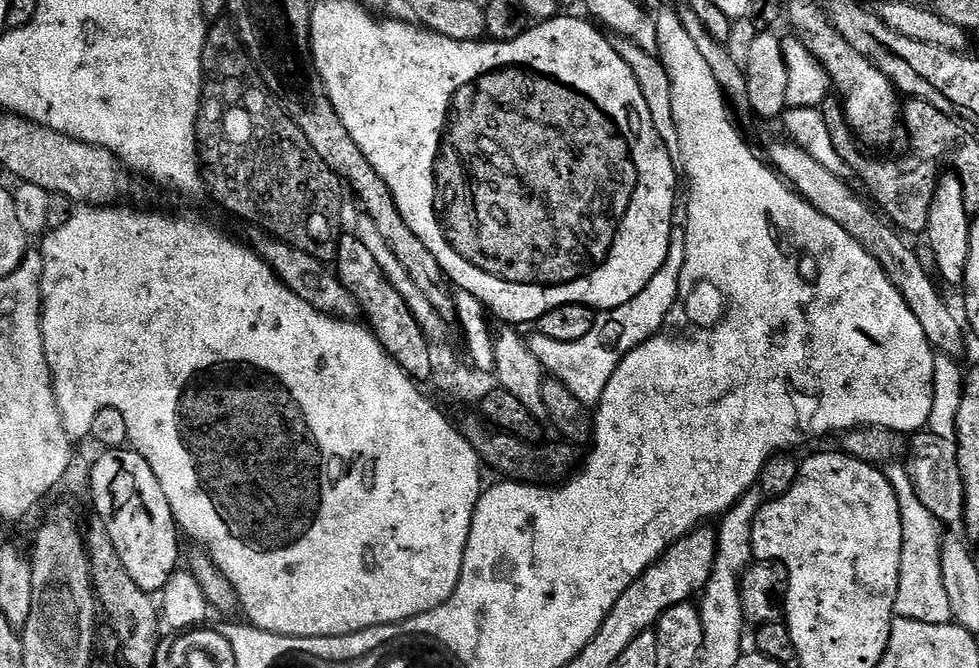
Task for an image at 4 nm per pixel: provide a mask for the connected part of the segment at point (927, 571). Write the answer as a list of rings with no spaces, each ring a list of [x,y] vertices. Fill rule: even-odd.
[[[905,515],[902,562],[900,563],[900,585],[896,595],[895,615],[902,619],[925,619],[935,623],[951,624],[950,596],[943,582],[940,561],[942,528],[932,516]]]

